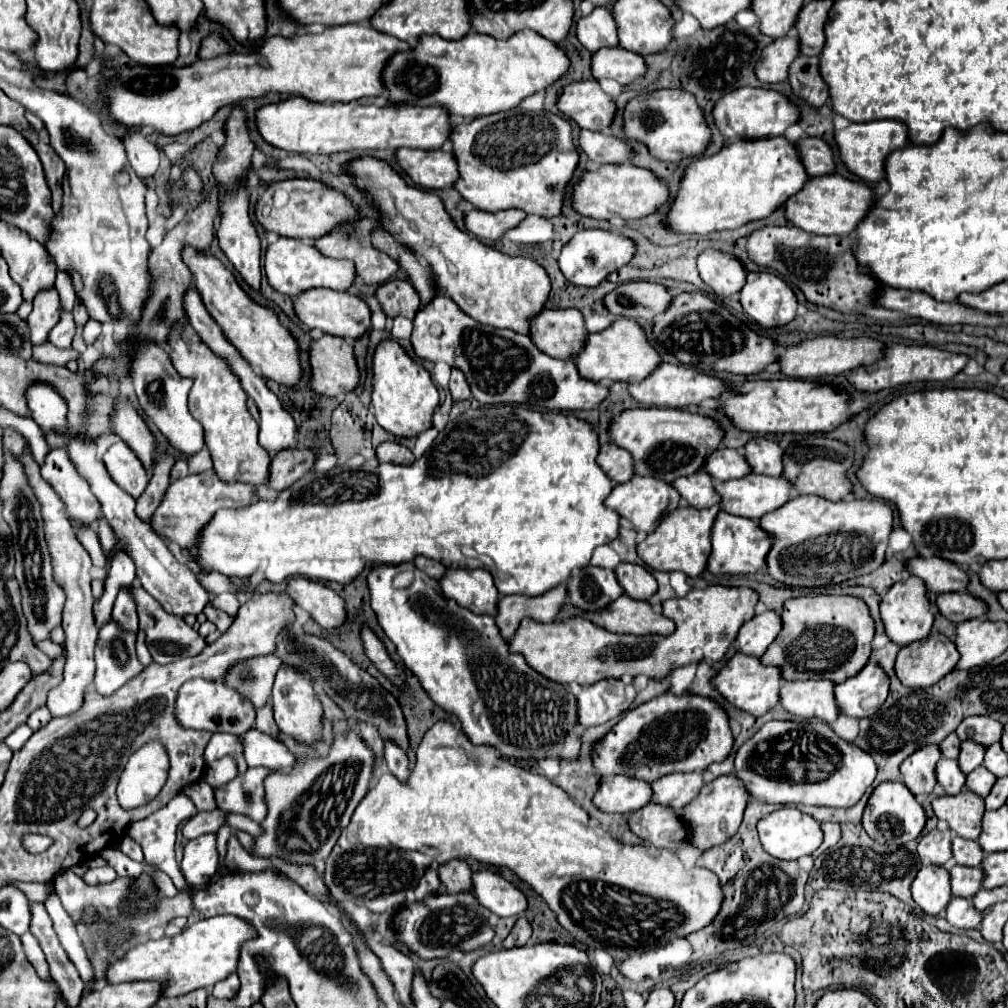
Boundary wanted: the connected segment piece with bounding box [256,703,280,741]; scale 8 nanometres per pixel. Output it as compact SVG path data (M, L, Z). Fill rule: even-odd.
M268 703L266 707L262 707L260 711L256 711L256 729L262 731L262 733L266 733L266 735L270 735L270 737L274 737L276 741L280 741L280 739L278 739L280 729L274 725L270 703Z

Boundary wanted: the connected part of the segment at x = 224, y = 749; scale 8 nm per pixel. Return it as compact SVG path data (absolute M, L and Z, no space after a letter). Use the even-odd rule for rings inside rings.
M216 733L216 735L212 735L210 743L206 745L204 761L210 763L210 761L220 759L220 757L224 757L224 755L236 757L238 773L240 773L240 775L246 773L248 767L246 767L246 761L244 761L244 757L242 757L242 745L240 745L238 737L226 735L226 733Z

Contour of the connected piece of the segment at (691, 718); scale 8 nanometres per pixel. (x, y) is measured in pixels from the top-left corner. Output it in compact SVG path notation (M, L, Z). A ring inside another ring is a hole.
M664 693L622 715L610 733L596 743L594 765L604 777L622 773L652 783L676 771L704 771L712 763L724 761L732 745L730 717L718 701L694 693Z

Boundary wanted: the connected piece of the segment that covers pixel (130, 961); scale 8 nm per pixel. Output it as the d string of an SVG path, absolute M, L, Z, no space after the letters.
M218 915L210 919L202 919L190 927L186 927L176 937L150 939L146 943L138 943L128 953L118 957L106 969L106 983L128 983L128 981L168 981L168 987L162 989L162 997L178 997L186 995L198 987L212 987L214 983L226 979L228 973L236 971L240 943L254 937L252 925L234 915Z

